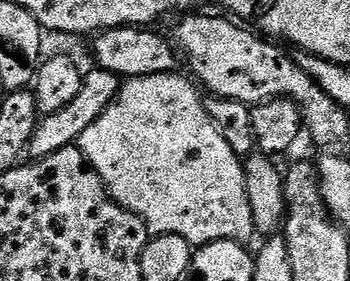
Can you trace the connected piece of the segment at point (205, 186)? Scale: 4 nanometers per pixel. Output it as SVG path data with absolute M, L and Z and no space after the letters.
M175 72L133 77L125 80L121 84L120 94L117 95L116 100L106 107L106 111L102 111L102 115L93 125L86 127L86 131L82 131L78 148L82 150L89 163L98 171L98 175L108 188L109 195L121 207L130 210L134 215L143 219L144 224L148 227L149 234L182 235L182 239L186 239L194 247L209 245L215 241L247 242L247 237L253 236L254 233L254 219L250 211L250 199L246 195L246 179L244 178L244 166L241 158L237 157L234 151L230 151L230 143L226 143L226 139L222 139L218 127L214 127L210 115L204 110L204 101L202 96L200 97L201 90L187 76L185 76L186 78L180 76L179 72Z

